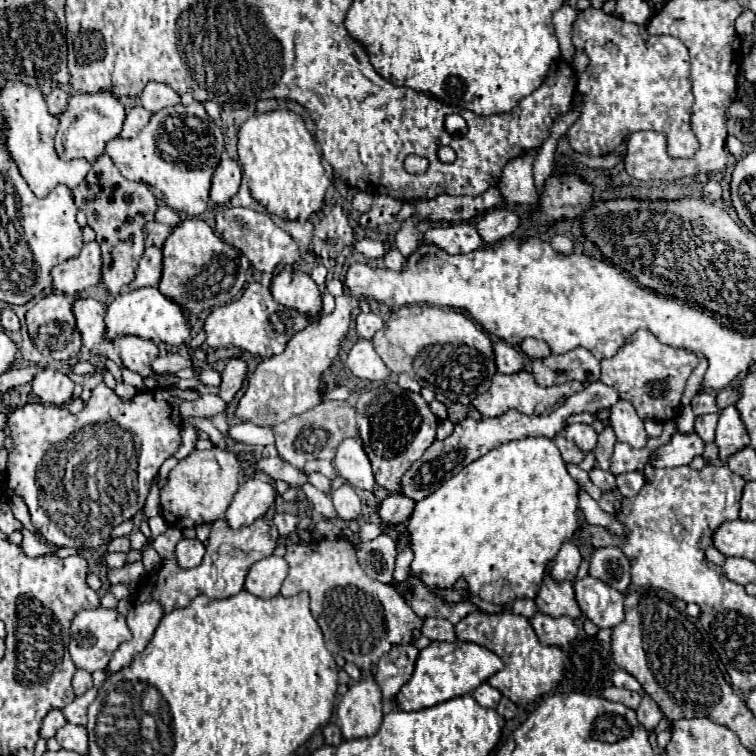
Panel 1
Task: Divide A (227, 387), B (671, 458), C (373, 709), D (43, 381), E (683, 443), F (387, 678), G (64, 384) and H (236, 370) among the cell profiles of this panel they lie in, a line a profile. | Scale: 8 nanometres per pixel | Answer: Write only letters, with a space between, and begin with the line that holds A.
A H
B E
C
D G
F

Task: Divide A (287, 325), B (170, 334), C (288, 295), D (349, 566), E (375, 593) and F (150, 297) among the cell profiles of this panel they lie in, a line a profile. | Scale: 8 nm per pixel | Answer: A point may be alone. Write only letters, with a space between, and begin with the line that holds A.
A
B F
C
D E

